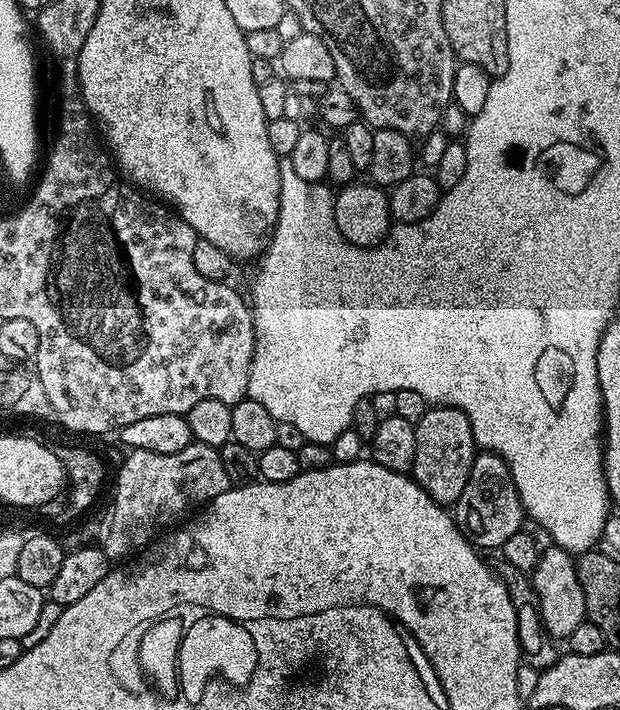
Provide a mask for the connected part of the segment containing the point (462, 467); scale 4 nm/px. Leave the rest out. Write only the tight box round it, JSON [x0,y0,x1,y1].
[411,406,478,506]

